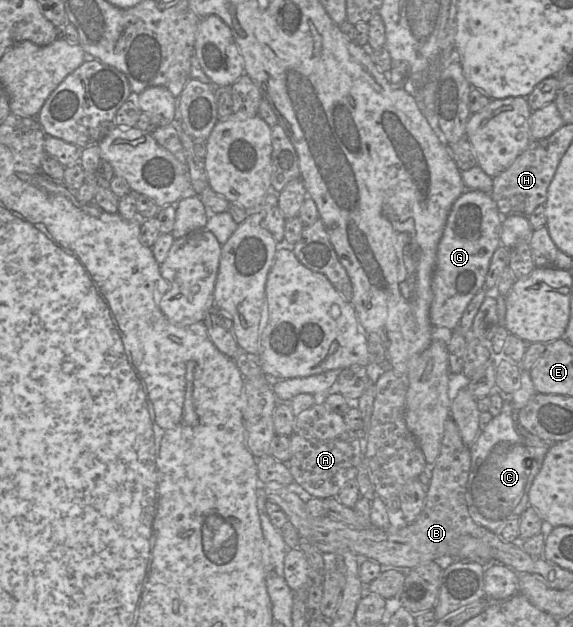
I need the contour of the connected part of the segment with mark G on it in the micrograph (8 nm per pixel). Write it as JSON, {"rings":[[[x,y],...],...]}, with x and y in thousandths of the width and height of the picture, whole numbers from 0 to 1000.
{"rings":[[[815,301],[787,329],[754,440],[749,504],[756,525],[796,525],[825,474],[843,461],[857,411],[874,391],[876,356],[878,346],[855,308]]]}

